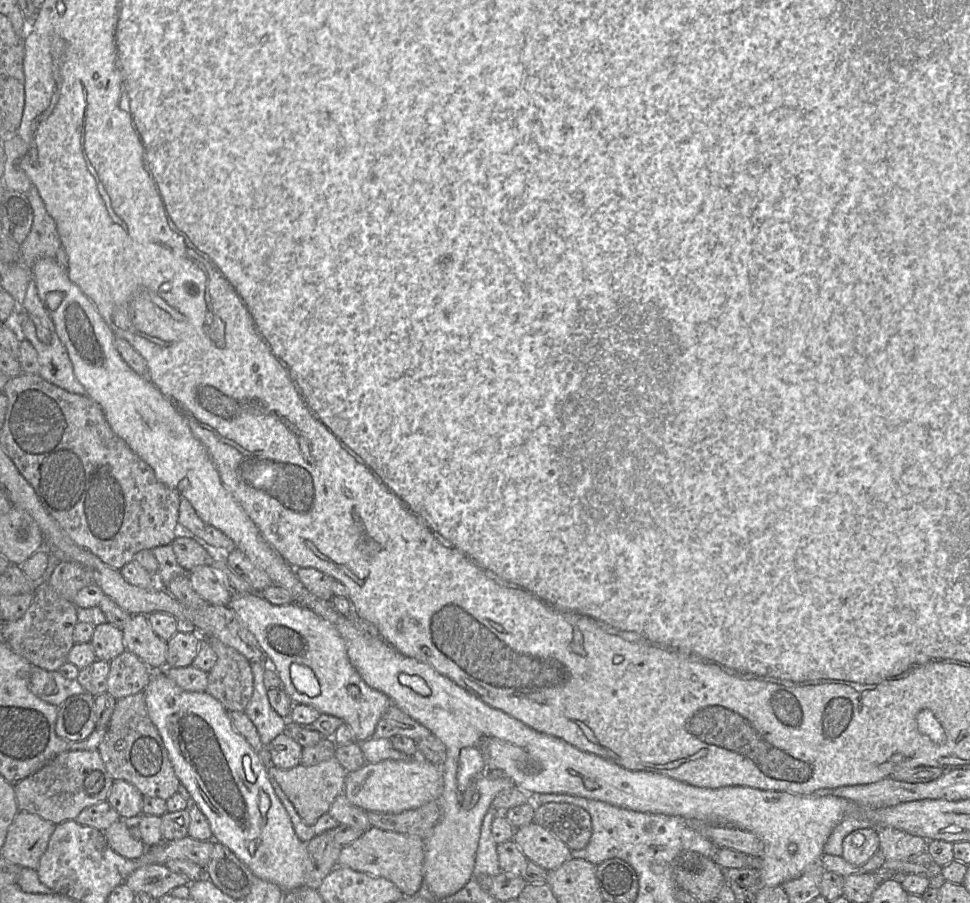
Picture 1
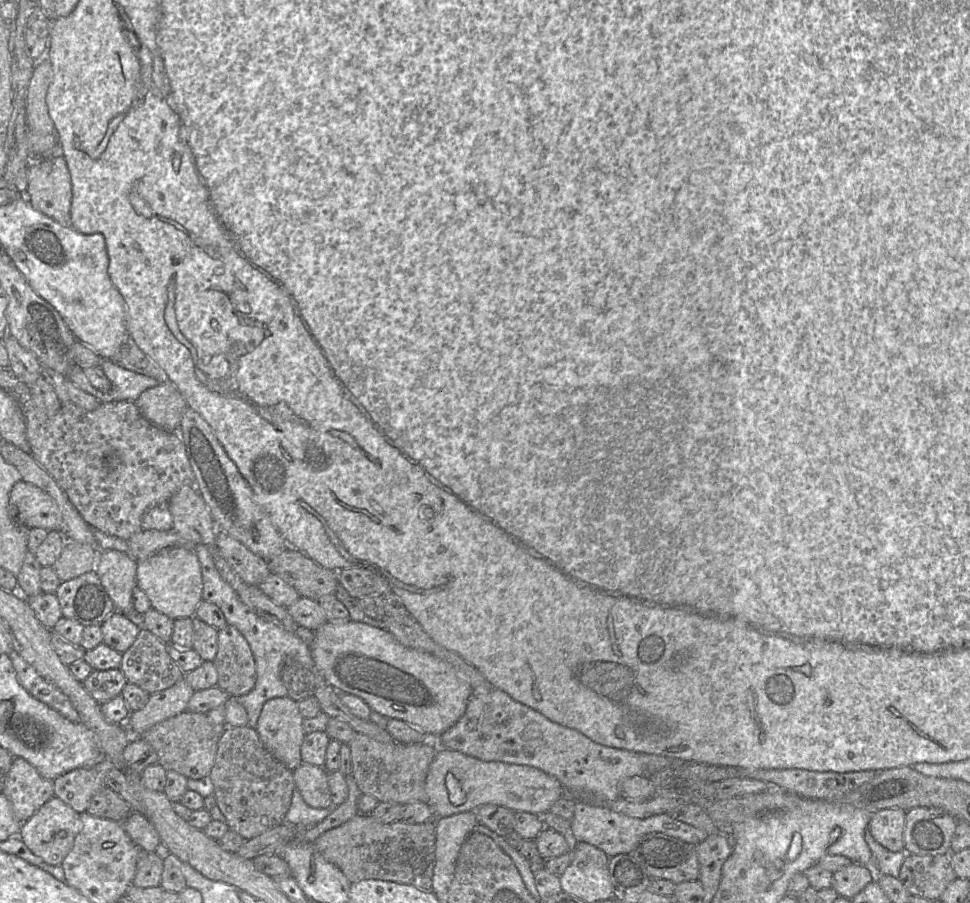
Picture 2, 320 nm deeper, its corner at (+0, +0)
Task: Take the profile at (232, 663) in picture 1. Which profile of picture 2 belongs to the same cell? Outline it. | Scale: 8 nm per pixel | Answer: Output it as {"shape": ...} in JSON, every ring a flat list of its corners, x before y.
{"shape":[[234,626,218,630,218,650,213,663,218,674,217,687,229,696,238,697,253,689,255,658,248,641]]}

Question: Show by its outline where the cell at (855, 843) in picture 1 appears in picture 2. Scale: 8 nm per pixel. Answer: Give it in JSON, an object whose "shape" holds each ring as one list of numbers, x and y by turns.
{"shape":[[900,808,883,809,872,815,868,830,872,837,886,849,892,852,903,851,905,820,905,810]]}

